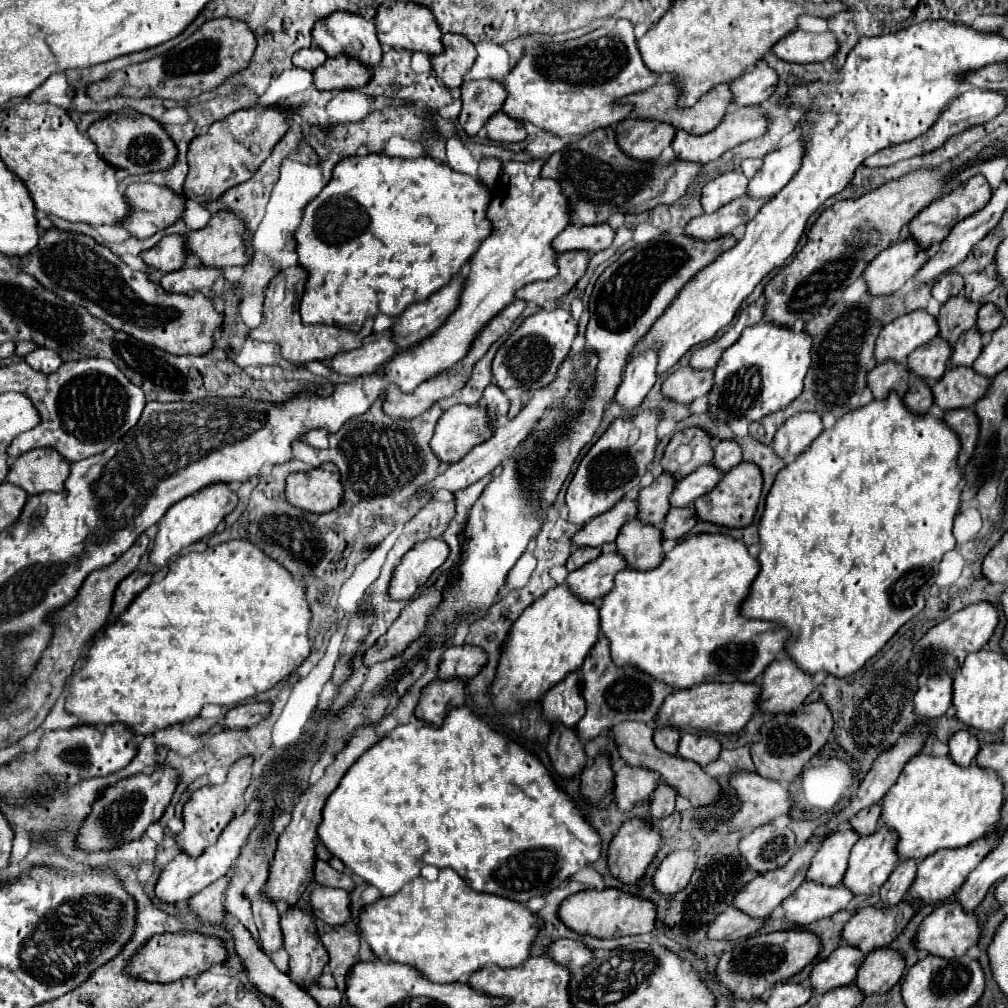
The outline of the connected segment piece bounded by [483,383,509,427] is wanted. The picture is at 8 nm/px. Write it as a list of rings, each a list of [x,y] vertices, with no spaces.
[[[489,385],[483,393],[483,401],[485,401],[485,407],[489,411],[489,417],[491,417],[491,425],[495,427],[497,423],[497,417],[499,413],[507,413],[509,411],[509,399],[505,395],[503,389],[499,389],[497,385]]]

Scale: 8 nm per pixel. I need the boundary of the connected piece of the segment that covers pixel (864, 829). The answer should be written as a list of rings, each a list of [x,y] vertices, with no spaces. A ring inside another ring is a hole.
[[[871,805],[867,809],[861,809],[849,823],[857,833],[871,835],[873,831],[877,831],[879,819],[881,819],[881,805]]]

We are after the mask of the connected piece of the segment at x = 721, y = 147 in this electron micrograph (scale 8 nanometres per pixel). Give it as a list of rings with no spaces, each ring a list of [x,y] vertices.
[[[729,107],[723,121],[713,131],[709,131],[705,135],[689,135],[685,131],[677,131],[671,147],[673,147],[673,151],[677,153],[679,159],[705,165],[709,161],[719,159],[727,149],[731,149],[731,147],[735,147],[739,143],[745,143],[749,139],[761,137],[765,133],[765,129],[767,129],[767,123],[769,121],[765,119],[765,115],[763,115],[763,111],[759,107],[749,107],[749,109],[747,107]]]

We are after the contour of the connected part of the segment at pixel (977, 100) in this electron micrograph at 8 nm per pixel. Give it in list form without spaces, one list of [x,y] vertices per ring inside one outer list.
[[[967,87],[967,89],[963,89],[959,93],[957,99],[953,99],[953,103],[949,103],[949,107],[937,117],[937,121],[933,123],[933,127],[925,135],[921,135],[921,137],[917,137],[917,139],[913,139],[909,143],[901,143],[897,147],[889,147],[885,151],[879,151],[877,155],[871,155],[869,159],[865,159],[865,167],[885,167],[885,165],[893,165],[893,163],[897,163],[901,159],[909,159],[909,157],[915,157],[915,155],[929,153],[929,151],[941,147],[941,143],[945,143],[945,139],[949,139],[949,135],[961,133],[971,125],[987,123],[987,119],[993,119],[995,115],[999,115],[1003,111],[1003,105],[1005,105],[1003,95],[999,95],[995,91],[983,91],[983,89]]]

